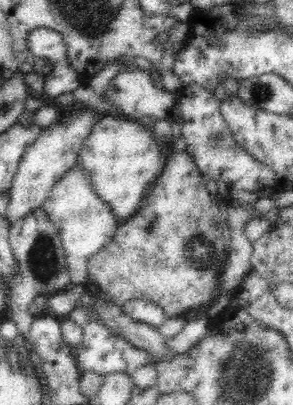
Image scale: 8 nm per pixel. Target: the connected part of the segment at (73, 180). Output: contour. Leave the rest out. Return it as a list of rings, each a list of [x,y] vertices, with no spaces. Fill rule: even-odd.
[[[77,165],[67,171],[52,188],[47,201],[42,203],[42,208],[47,212],[61,236],[71,285],[83,285],[89,275],[88,259],[95,252],[102,251],[105,243],[111,241],[111,235],[115,235],[115,229],[117,229],[117,219],[113,219],[111,206],[95,194],[89,172]]]

